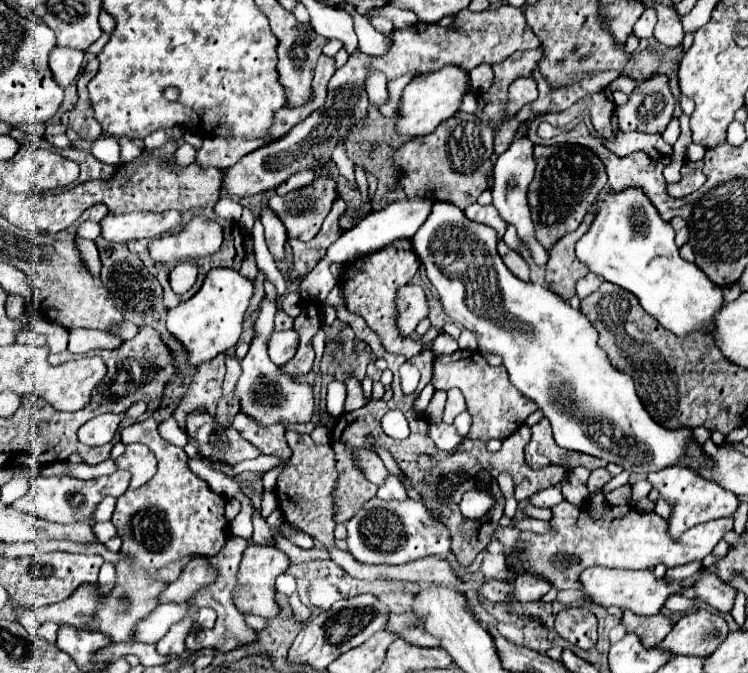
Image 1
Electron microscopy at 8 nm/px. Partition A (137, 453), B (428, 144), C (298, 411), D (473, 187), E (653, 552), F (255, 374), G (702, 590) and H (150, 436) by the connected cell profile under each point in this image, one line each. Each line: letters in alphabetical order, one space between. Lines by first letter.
A
B D
C F
E
G
H

